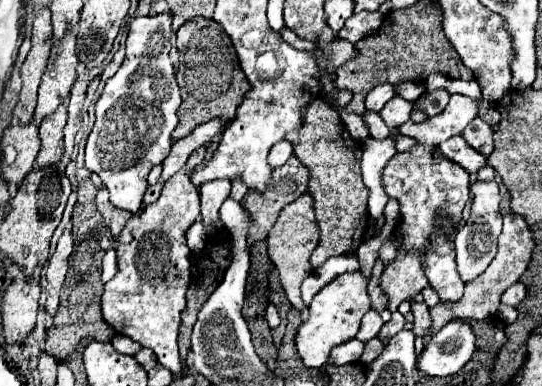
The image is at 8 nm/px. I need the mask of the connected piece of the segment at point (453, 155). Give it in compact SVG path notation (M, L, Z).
M452 137L444 143L440 143L438 149L446 159L450 159L450 161L458 163L460 167L464 167L470 175L478 173L486 165L486 157L476 153L462 137Z

